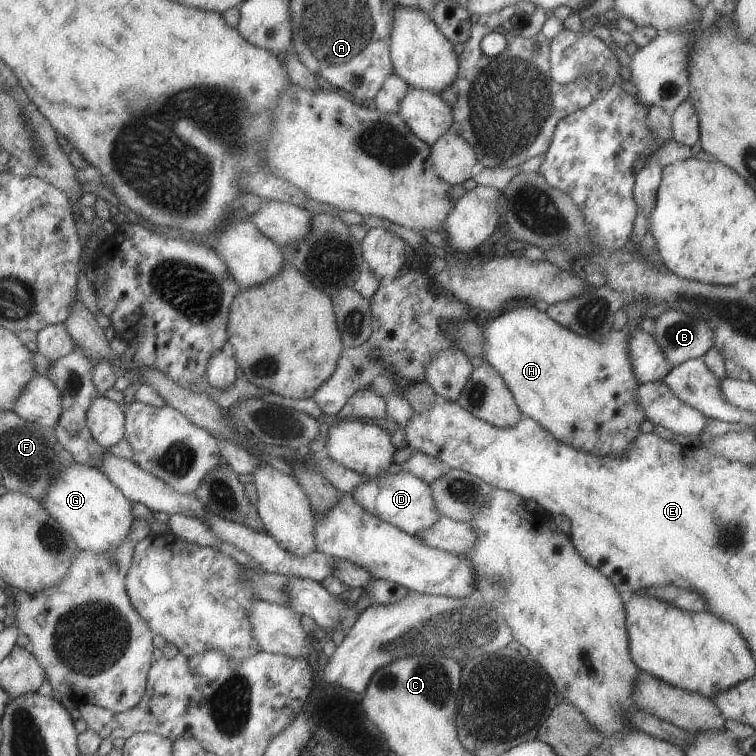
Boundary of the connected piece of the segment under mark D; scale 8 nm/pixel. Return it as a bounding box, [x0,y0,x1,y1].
[350,470,442,536]

